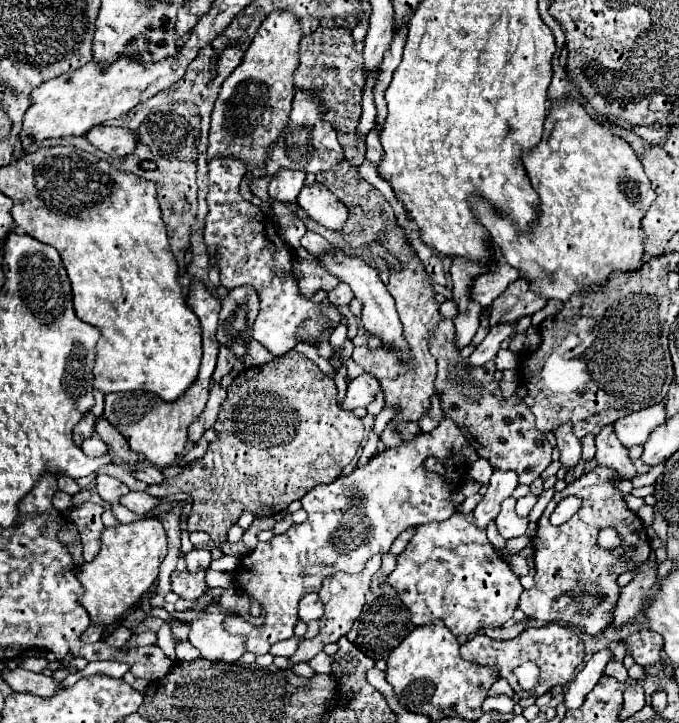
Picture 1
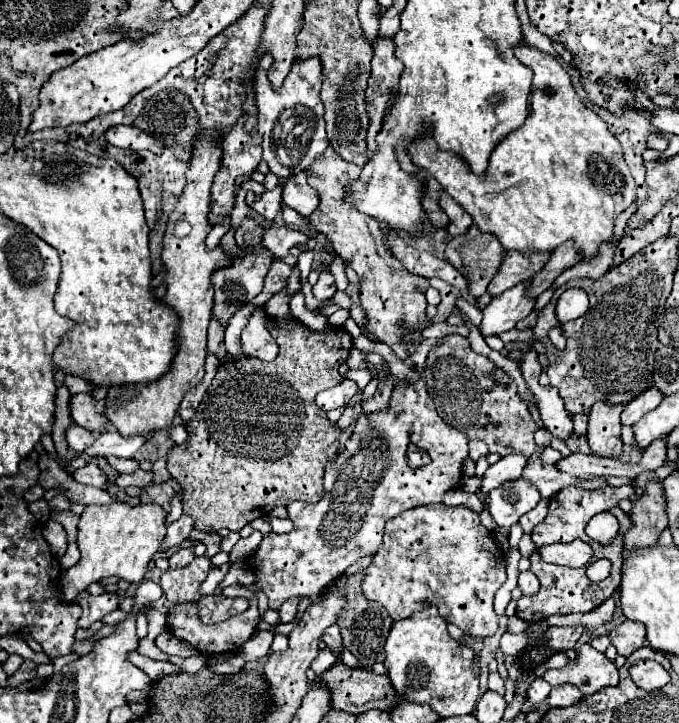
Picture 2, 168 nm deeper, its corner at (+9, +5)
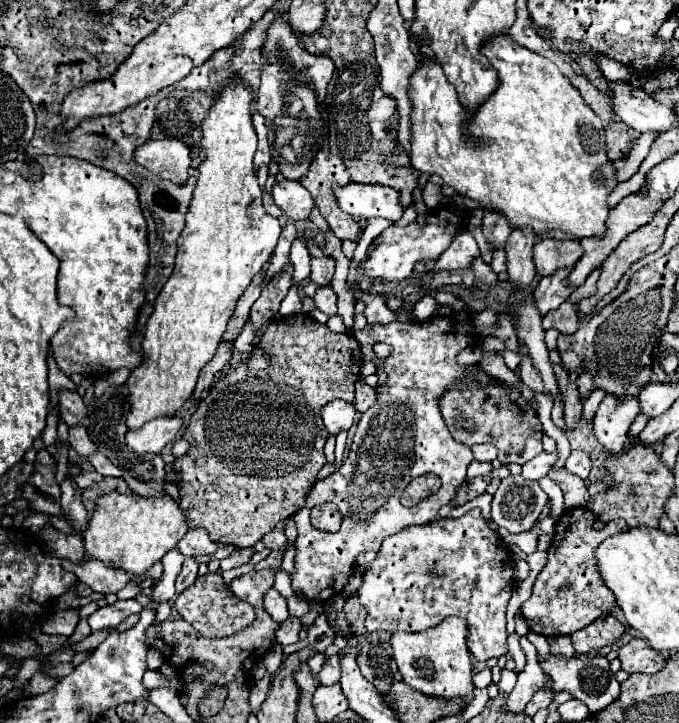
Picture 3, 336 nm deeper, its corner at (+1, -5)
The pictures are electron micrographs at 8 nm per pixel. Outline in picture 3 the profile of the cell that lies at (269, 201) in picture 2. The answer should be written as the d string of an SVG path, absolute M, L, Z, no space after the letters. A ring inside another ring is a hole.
M230 83L230 87L226 87L218 99L214 99L208 115L202 121L202 149L206 153L206 161L202 161L198 167L198 183L190 211L186 215L186 227L178 237L176 265L170 279L158 293L154 311L146 323L142 363L130 373L126 381L132 403L132 411L126 421L130 429L138 429L150 419L174 415L180 411L184 401L194 393L200 369L214 357L214 351L222 341L226 323L232 317L238 299L250 285L252 277L270 259L278 243L282 225L276 217L266 213L262 205L262 191L254 173L253 159L258 139L250 113L252 99L254 97L250 95L250 87L244 83Z

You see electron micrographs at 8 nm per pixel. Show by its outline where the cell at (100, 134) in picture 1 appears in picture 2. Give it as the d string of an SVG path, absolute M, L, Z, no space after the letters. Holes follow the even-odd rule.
M114 125L104 133L104 137L110 145L120 147L120 149L130 149L130 151L150 149L154 153L160 153L164 147L160 141L156 141L148 133L140 131L138 127L130 127L130 125Z

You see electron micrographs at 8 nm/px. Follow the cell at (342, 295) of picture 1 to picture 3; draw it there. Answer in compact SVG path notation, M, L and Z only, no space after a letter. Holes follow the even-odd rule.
M330 285L326 287L318 287L316 295L314 295L314 305L326 313L328 317L336 315L336 293L330 289Z

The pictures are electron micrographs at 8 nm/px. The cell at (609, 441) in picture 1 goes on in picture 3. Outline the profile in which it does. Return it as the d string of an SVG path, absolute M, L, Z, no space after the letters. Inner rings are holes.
M606 395L602 399L602 403L594 415L594 435L608 453L622 453L622 449L628 443L628 429L638 413L640 413L640 407L638 407L638 399L634 395L624 395L622 399L618 399L618 395Z

